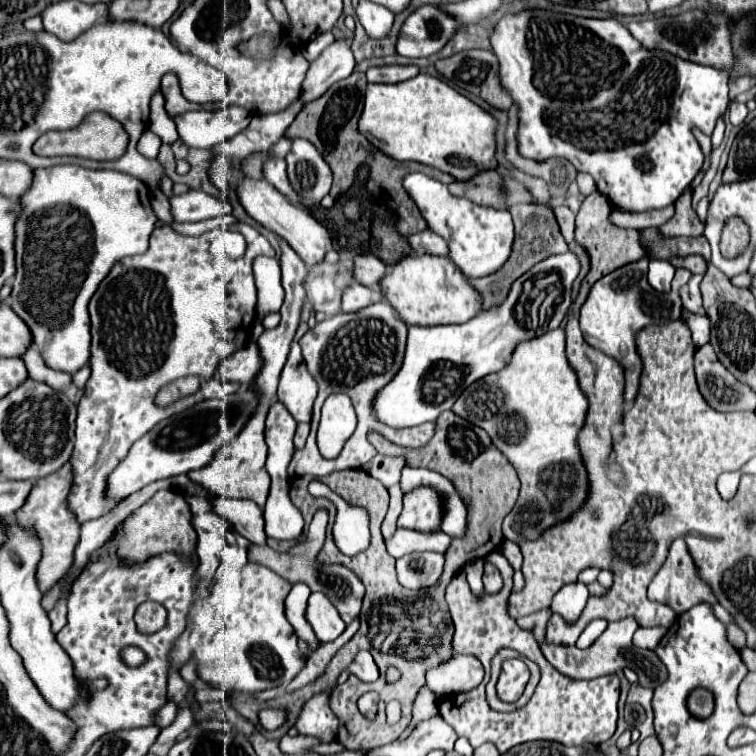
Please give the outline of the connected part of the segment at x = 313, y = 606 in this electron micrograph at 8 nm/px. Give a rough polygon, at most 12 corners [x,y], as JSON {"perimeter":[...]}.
{"perimeter":[[324,593],[310,595],[306,619],[322,643],[346,627]]}

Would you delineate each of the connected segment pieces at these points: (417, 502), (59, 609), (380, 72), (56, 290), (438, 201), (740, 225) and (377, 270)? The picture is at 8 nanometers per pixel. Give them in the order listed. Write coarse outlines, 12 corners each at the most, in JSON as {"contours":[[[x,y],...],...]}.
{"contours":[[[418,487],[404,497],[398,527],[436,531],[442,497]],[[62,597],[48,613],[52,631],[60,633],[66,625],[66,601]],[[416,65],[372,67],[368,83],[402,83],[416,77]],[[36,169],[10,305],[46,367],[90,359],[90,297],[148,249],[148,189]],[[422,173],[402,181],[468,277],[510,256],[508,211],[457,197]],[[731,217],[722,231],[724,257],[742,253],[748,245],[748,227]],[[372,253],[354,257],[352,277],[378,289],[388,265]]]}

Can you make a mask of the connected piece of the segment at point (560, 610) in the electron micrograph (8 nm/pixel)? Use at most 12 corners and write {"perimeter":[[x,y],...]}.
{"perimeter":[[580,581],[564,585],[552,601],[552,611],[576,623],[588,587]]}

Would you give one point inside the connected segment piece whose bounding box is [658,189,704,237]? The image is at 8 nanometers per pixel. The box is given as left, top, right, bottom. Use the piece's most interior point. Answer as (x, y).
(682, 223)

